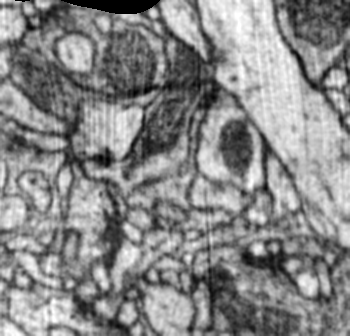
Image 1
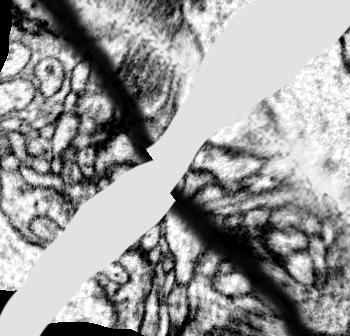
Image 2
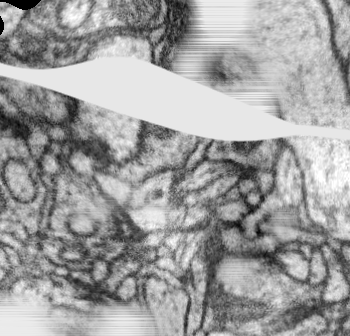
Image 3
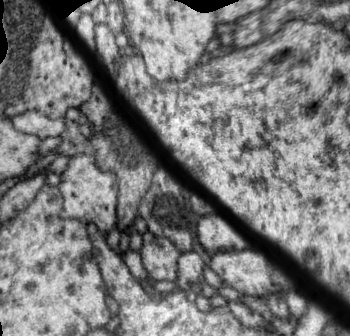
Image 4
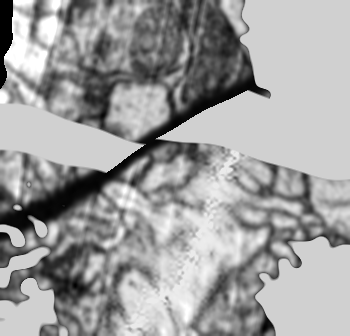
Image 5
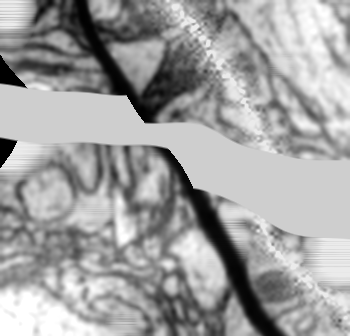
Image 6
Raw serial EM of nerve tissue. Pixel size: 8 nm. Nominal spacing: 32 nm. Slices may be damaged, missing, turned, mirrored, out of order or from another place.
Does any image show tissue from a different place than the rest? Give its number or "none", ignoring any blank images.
4

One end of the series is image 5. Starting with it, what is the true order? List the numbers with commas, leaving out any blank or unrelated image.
5, 3, 1, 2, 6

